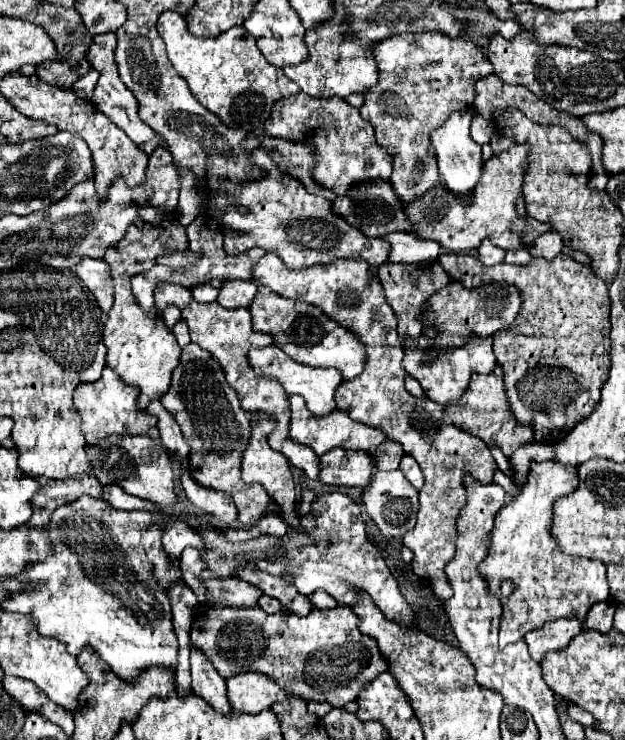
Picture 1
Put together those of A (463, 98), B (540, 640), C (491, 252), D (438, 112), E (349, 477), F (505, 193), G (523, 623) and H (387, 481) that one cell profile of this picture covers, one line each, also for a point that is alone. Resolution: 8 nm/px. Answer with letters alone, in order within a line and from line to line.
A D
B
C
E
F
G
H

